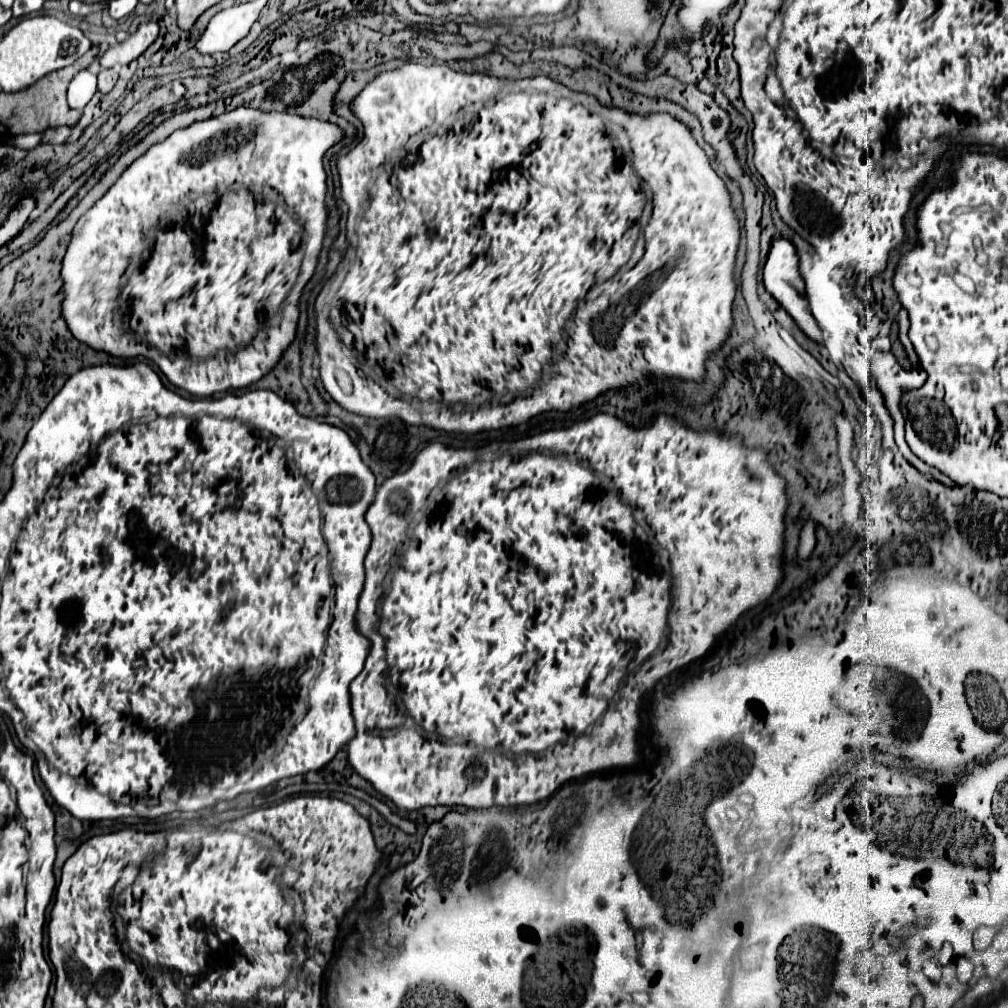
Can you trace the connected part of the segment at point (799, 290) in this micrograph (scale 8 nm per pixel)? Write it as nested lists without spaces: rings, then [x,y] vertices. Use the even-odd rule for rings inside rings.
[[[775,238],[775,242],[771,244],[771,252],[769,252],[769,258],[767,258],[767,264],[763,268],[763,284],[767,288],[767,292],[791,314],[791,318],[797,322],[797,326],[817,344],[823,344],[823,330],[817,326],[811,310],[809,310],[809,304],[805,300],[805,282],[799,274],[799,256],[795,252],[795,246],[785,240],[785,238]]]

